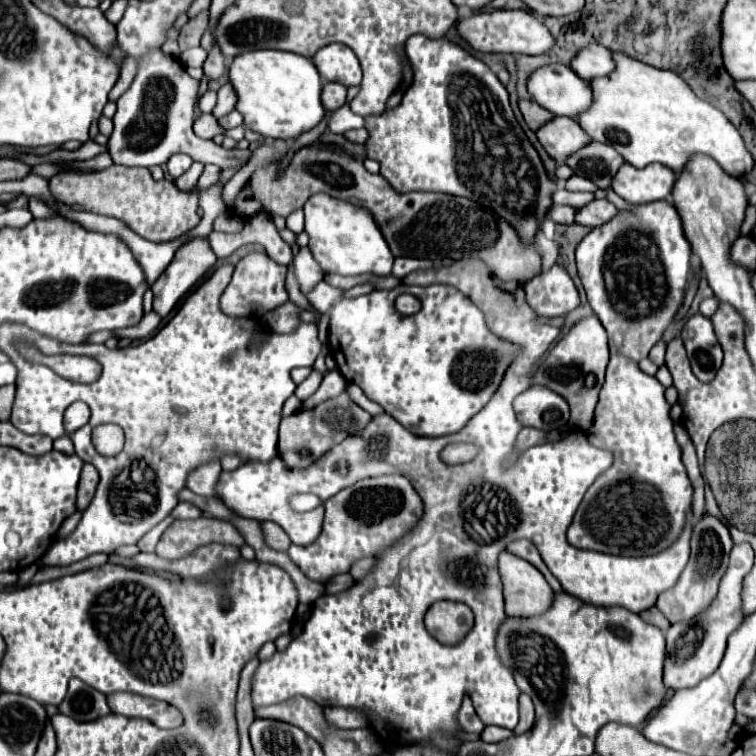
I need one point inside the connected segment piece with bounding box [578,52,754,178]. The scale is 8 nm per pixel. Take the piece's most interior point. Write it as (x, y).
(649, 115)

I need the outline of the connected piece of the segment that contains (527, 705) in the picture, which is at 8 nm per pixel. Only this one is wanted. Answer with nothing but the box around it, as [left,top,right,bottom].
[514,694,534,734]

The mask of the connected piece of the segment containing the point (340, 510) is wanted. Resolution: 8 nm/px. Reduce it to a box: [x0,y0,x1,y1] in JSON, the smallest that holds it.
[288,474,424,584]

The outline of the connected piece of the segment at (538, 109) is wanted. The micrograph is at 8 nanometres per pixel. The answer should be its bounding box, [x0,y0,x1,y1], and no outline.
[520,100,554,130]

